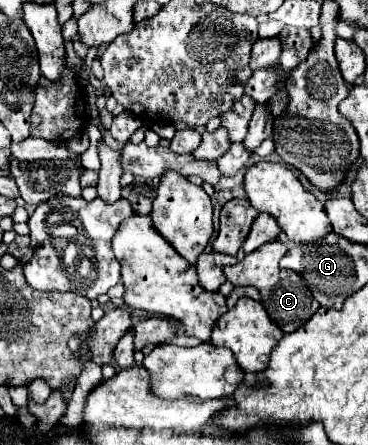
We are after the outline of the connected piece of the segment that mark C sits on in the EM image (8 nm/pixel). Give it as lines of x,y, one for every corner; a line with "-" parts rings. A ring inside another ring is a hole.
273,241
267,243
263,247
259,247
257,251
245,255
243,261
239,261
237,265
229,265
223,269
225,277
237,287
255,287
261,291
261,303
265,307
265,311
269,313
271,321
283,329
283,333
293,333
295,329
299,329
305,321
309,321
315,311
319,309
319,303
315,301
315,297
309,293
309,287
303,283
303,279
295,273
295,271
287,271
279,267
281,257
287,253
287,247
281,241

